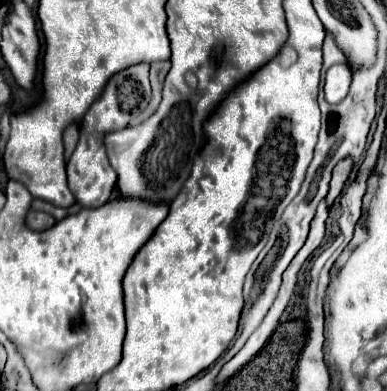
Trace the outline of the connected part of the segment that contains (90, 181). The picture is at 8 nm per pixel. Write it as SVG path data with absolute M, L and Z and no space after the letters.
M137 63L123 71L117 71L105 85L101 97L85 113L83 123L81 123L81 139L67 163L69 189L73 191L73 195L81 207L101 207L103 203L107 203L111 199L115 185L117 185L117 173L107 159L107 153L103 147L103 135L107 131L117 131L117 129L127 127L127 123L131 119L135 119L147 107L149 99L151 99L149 65Z

